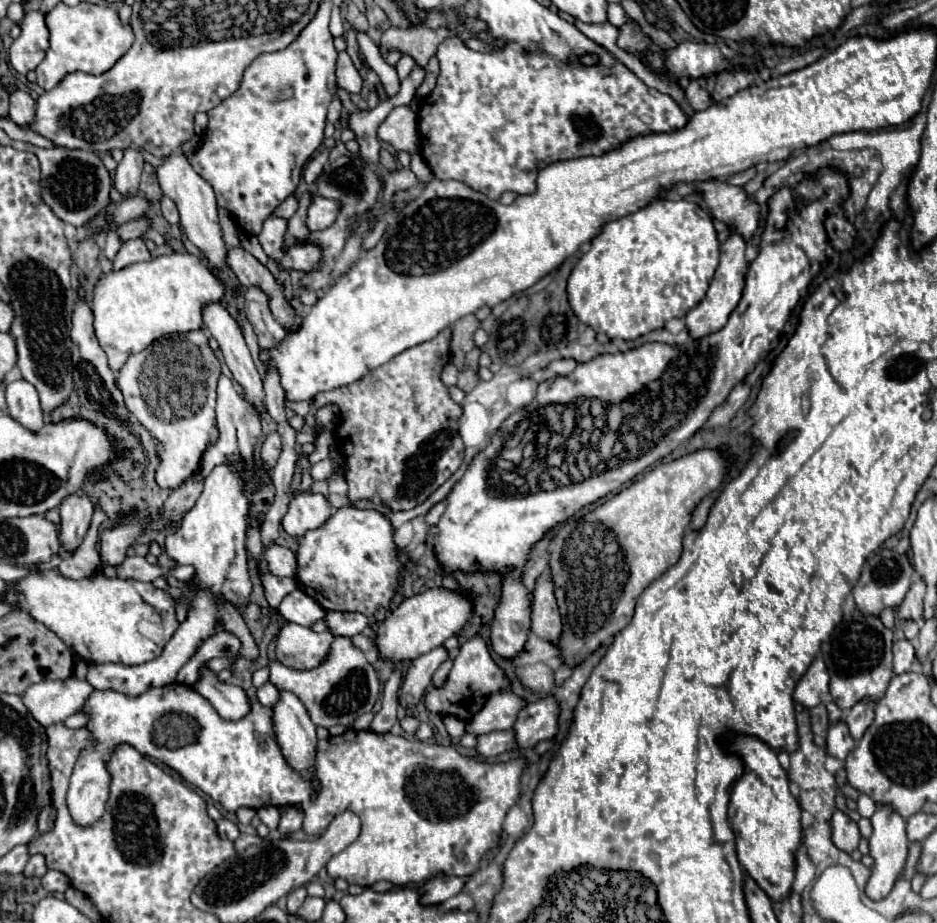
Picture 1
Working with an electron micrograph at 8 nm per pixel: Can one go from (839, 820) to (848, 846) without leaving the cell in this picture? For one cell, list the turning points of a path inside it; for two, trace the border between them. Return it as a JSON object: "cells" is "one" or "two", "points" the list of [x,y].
{"cells":"one","points":[[842,842]]}

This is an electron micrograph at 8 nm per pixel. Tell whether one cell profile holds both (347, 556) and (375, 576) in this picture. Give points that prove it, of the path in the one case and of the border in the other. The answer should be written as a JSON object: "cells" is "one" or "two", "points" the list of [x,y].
{"cells":"one","points":[[361,567]]}

